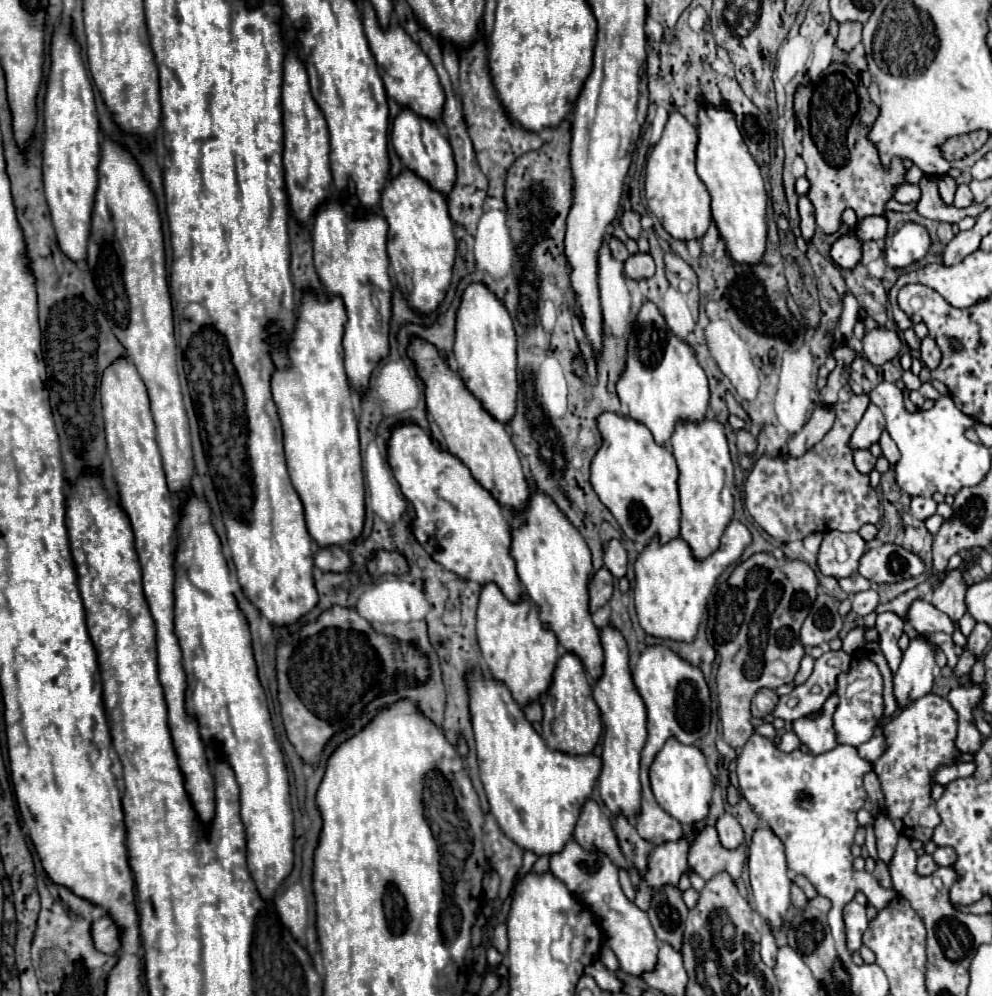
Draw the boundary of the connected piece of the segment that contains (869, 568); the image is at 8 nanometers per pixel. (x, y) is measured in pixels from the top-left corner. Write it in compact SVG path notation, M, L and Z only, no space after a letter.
M885 543L879 549L869 549L859 563L859 575L877 585L915 579L923 573L925 563L921 557L893 543Z

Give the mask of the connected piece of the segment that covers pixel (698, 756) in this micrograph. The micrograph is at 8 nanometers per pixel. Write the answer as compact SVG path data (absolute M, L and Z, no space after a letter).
M669 739L659 751L657 759L649 769L651 789L663 811L677 819L683 827L691 827L697 821L703 821L711 807L711 795L715 789L715 779L707 767L703 753L695 745L683 745L675 739Z

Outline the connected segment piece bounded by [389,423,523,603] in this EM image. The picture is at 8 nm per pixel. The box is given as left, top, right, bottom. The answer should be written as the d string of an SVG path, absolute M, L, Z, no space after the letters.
M413 423L401 425L393 431L389 441L389 465L401 493L415 509L415 539L433 561L461 579L479 585L495 583L509 601L521 601L523 587L511 557L509 519L493 495L473 479L469 469L455 455L441 451L437 443Z

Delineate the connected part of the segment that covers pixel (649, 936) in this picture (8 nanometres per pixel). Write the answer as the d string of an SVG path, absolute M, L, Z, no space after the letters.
M569 841L561 853L551 855L549 861L551 873L565 883L565 887L571 893L577 893L583 897L583 901L593 909L605 943L611 947L611 951L617 955L619 965L625 973L633 977L641 977L643 973L649 973L657 965L657 953L659 953L659 941L655 937L655 931L649 923L649 917L645 911L641 911L635 903L631 903L619 885L617 865L603 855L603 853L585 853L583 847L575 841Z

